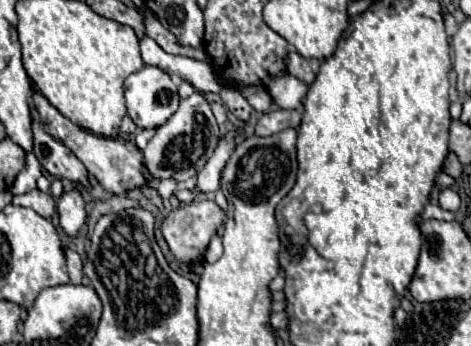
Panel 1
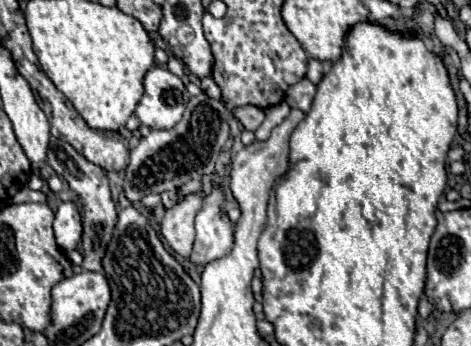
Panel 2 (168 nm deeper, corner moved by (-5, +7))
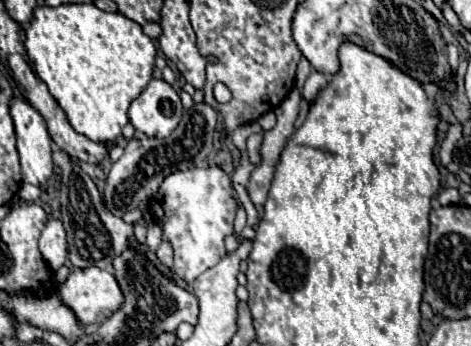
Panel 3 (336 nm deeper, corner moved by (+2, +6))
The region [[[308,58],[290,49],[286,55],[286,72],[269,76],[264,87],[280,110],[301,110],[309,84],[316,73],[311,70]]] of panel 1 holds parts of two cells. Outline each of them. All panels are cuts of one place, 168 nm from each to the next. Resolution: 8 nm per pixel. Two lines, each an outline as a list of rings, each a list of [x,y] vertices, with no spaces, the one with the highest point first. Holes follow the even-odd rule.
[[[290,49],[286,55],[286,73],[297,77],[308,86],[315,79],[316,73],[311,70],[308,58],[299,55],[296,51]]]
[[[286,72],[282,75],[269,76],[264,81],[264,87],[280,110],[301,110],[308,91],[305,82]]]

